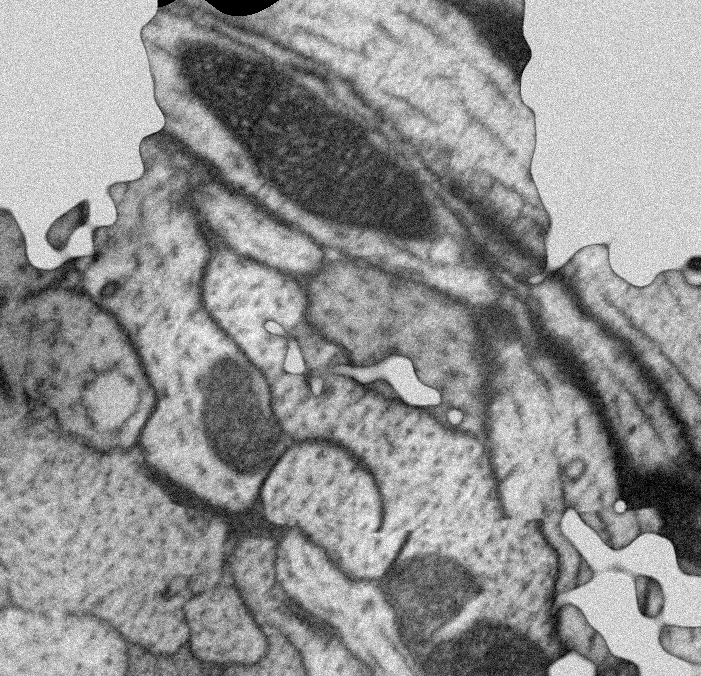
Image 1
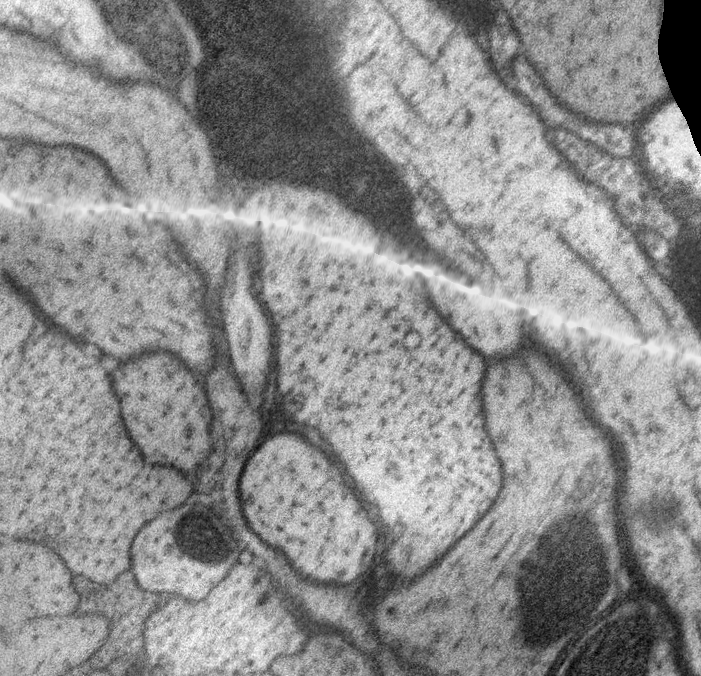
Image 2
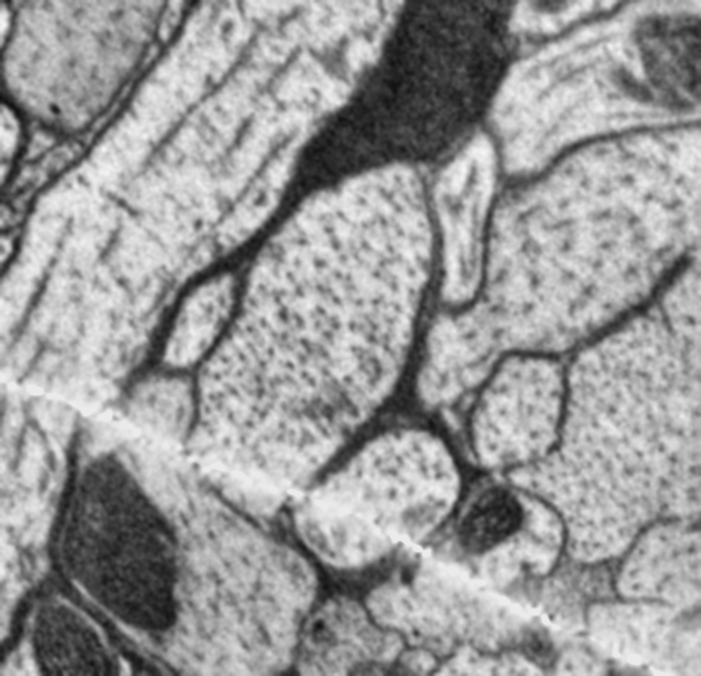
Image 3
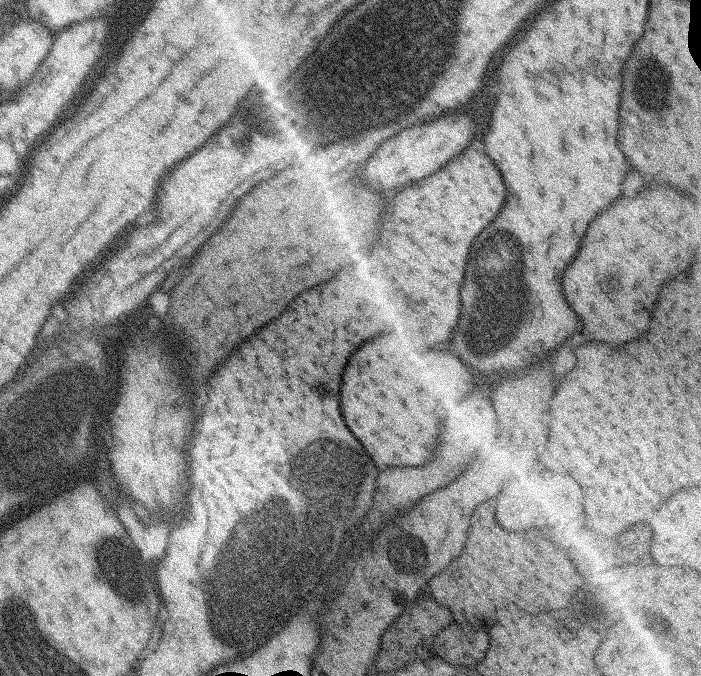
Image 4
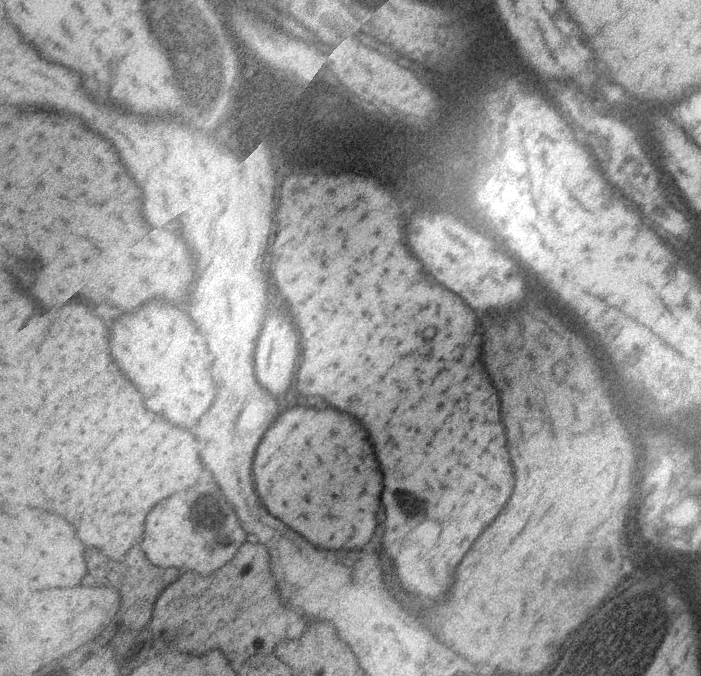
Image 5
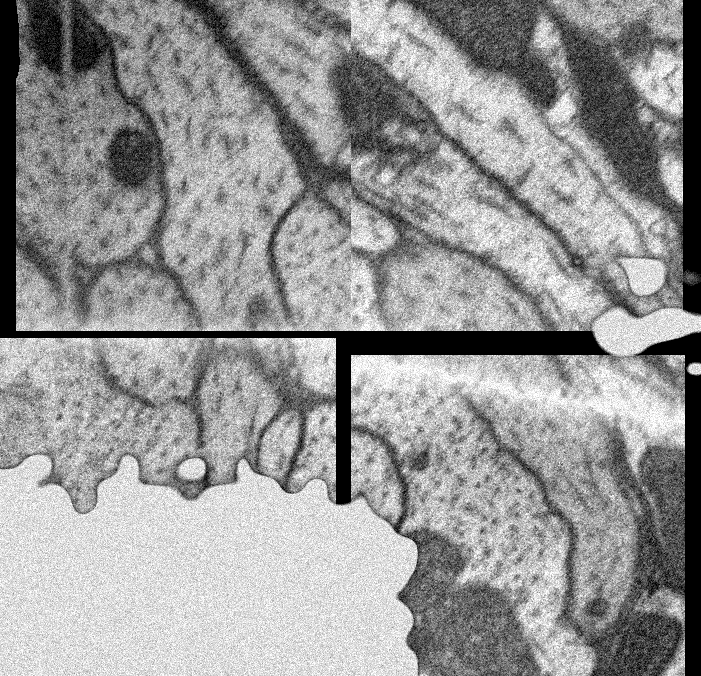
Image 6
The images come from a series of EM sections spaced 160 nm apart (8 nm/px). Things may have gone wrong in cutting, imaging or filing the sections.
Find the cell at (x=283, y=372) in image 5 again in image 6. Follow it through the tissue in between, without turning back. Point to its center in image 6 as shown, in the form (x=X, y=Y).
(x=278, y=455)

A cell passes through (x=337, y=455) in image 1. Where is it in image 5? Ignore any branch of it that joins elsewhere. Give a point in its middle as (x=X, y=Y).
(x=317, y=472)

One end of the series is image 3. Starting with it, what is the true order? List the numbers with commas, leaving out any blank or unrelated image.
3, 2, 5, 6, 4, 1

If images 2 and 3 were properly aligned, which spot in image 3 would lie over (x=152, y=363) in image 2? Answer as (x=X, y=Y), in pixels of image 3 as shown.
(x=544, y=346)

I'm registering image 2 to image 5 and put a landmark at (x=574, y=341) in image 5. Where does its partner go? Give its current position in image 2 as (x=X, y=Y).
(x=553, y=346)

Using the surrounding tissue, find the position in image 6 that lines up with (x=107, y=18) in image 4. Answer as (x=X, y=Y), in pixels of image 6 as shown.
(x=610, y=75)

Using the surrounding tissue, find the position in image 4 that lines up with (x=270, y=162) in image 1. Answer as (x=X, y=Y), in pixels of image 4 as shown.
(x=436, y=56)

